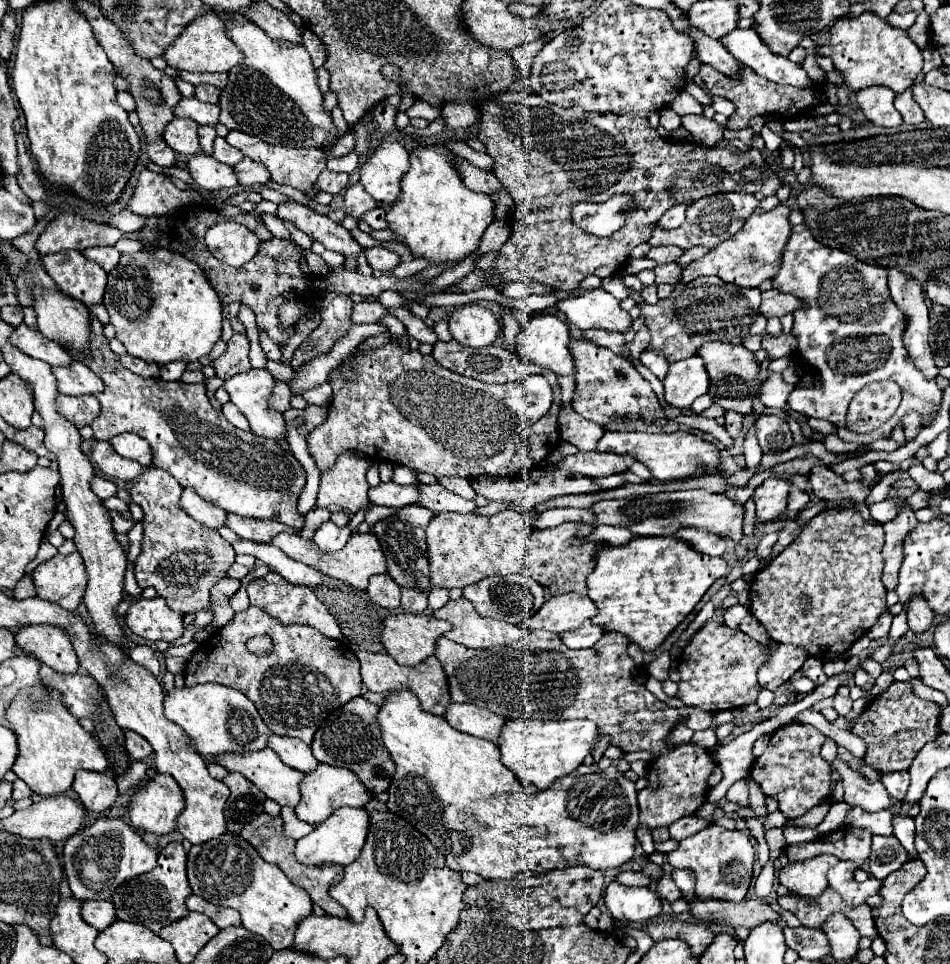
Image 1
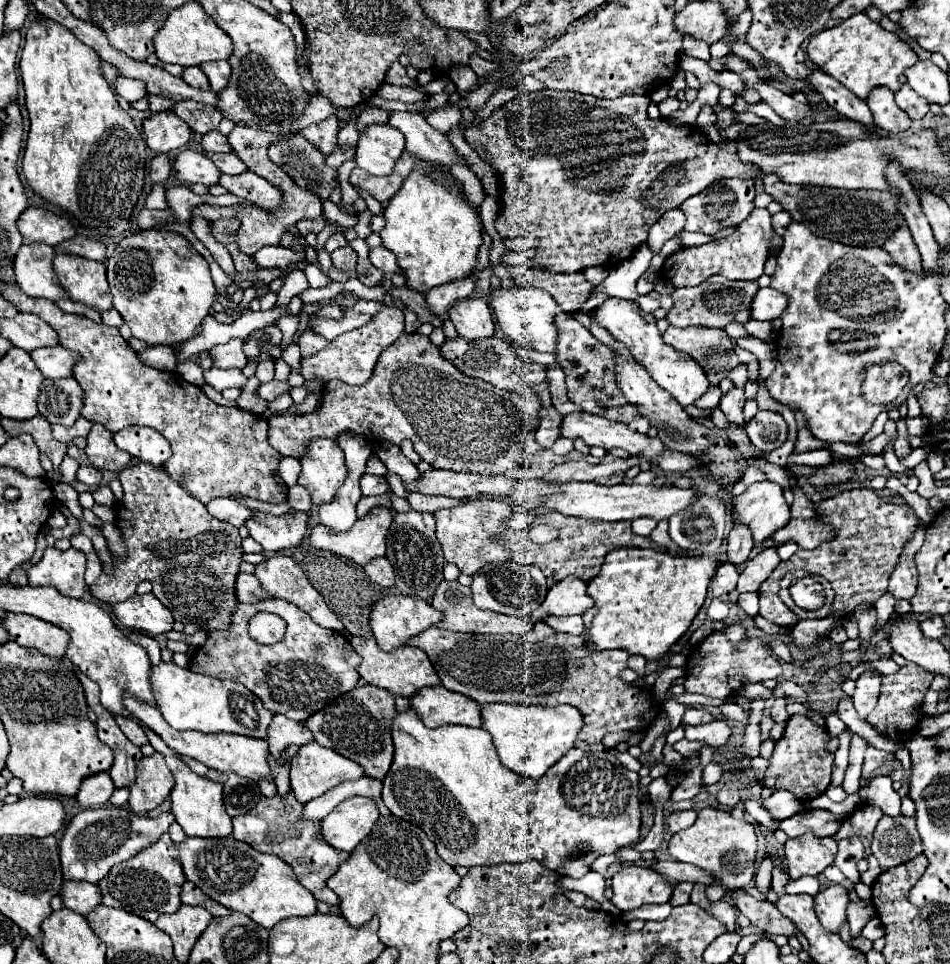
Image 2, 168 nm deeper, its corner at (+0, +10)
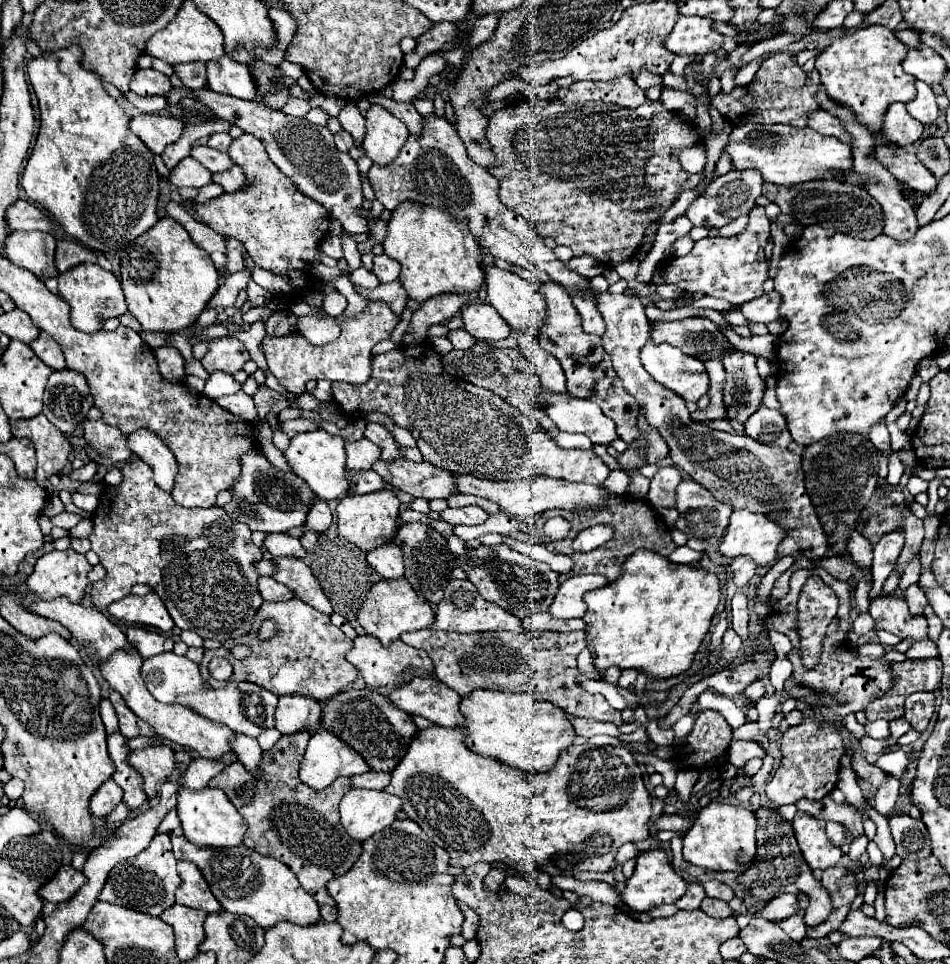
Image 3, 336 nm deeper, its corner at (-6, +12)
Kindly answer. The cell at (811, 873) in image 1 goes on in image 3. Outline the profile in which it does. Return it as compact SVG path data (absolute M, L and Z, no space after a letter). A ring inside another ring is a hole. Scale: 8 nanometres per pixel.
M797 812L793 820L793 830L803 852L805 862L811 870L825 870L837 866L843 858L839 846L833 846L825 836L825 820L817 820L809 814Z

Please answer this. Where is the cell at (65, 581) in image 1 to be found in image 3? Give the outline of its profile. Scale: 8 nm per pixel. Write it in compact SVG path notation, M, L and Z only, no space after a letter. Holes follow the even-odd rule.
M73 548L65 552L53 550L35 562L35 570L27 578L27 586L37 596L43 596L43 600L67 596L71 602L81 602L89 584L89 570L91 564L87 558Z

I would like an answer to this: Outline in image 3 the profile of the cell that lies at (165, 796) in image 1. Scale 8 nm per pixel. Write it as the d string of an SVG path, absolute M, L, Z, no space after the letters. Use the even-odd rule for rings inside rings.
M149 746L143 750L133 750L129 754L129 764L143 776L145 794L153 800L159 794L159 786L171 776L175 758L173 750L167 746Z

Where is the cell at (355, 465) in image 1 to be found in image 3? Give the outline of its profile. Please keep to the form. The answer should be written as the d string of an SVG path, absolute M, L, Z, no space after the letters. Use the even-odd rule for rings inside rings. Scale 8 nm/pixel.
M313 430L313 432L303 432L295 438L291 438L289 448L285 450L285 458L289 460L293 472L303 478L309 488L321 498L321 500L333 500L333 498L343 498L349 490L349 482L345 478L345 448L343 448L343 438L333 436L325 430Z

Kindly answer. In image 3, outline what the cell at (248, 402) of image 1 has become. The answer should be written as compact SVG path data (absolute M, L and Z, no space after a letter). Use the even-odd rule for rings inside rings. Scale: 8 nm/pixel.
M213 372L209 376L209 380L205 382L203 394L211 400L217 400L219 396L227 396L227 394L235 394L241 390L241 384L227 372Z

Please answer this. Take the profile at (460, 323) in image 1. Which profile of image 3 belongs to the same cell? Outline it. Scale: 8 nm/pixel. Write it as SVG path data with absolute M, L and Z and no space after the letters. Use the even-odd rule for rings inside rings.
M471 302L461 310L465 330L477 340L503 340L509 336L509 324L491 304Z

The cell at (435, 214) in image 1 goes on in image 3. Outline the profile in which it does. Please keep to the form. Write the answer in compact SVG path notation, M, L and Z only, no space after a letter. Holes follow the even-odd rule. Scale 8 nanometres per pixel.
M403 202L393 210L393 216L387 224L387 236L383 242L385 254L395 258L401 264L401 284L405 286L407 294L411 298L415 298L417 302L425 302L431 296L443 294L443 292L471 292L471 290L479 290L483 280L485 280L485 272L481 268L483 264L483 248L481 244L475 240L475 236L471 236L471 230L467 228L467 220L459 220L455 216L451 216L451 212L435 208L431 204L419 204L419 202Z

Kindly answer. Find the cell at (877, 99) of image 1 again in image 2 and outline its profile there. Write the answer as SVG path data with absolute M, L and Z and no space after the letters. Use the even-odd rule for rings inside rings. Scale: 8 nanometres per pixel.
M883 86L873 90L873 94L869 94L867 98L867 106L873 112L873 118L877 122L877 126L885 132L889 132L891 136L909 130L911 120L907 118L907 114L895 104L893 92L885 90Z

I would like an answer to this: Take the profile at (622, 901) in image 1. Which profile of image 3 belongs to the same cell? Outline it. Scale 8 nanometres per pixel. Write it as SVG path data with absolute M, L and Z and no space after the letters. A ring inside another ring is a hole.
M647 850L637 856L637 866L633 876L627 880L623 890L623 902L637 912L647 912L661 904L675 904L687 890L685 880L671 868L669 858L663 850Z

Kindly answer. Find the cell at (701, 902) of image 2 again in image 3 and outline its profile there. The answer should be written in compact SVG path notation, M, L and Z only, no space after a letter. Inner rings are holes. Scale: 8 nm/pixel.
M709 896L703 900L701 910L703 910L705 914L713 916L713 918L719 918L719 916L721 916L721 918L731 916L731 910L729 910L729 906L727 906L723 900L711 900Z

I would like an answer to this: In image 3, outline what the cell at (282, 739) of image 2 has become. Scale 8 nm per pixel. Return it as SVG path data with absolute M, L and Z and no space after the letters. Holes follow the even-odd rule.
M281 696L279 706L275 710L275 728L281 734L297 734L297 732L317 732L321 720L321 704L317 700L305 698L305 696Z

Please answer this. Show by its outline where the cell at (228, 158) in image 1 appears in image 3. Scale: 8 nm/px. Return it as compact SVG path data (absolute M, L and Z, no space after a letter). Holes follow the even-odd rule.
M213 134L209 138L209 146L215 148L215 150L219 150L219 152L227 152L229 144L231 144L231 136L229 134Z

